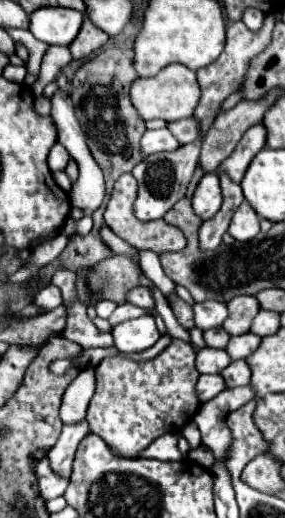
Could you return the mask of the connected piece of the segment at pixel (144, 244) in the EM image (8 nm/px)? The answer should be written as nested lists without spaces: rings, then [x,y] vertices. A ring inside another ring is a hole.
[[[132,173],[120,175],[116,179],[116,183],[114,183],[112,195],[110,195],[106,211],[104,211],[104,221],[110,225],[110,229],[118,237],[122,237],[126,243],[136,247],[138,251],[154,251],[158,255],[166,253],[166,251],[182,251],[186,247],[186,237],[184,237],[184,233],[178,227],[166,223],[164,219],[154,219],[154,221],[140,221],[140,219],[136,219],[136,215],[134,215],[136,195],[138,195],[138,183],[132,177]]]

